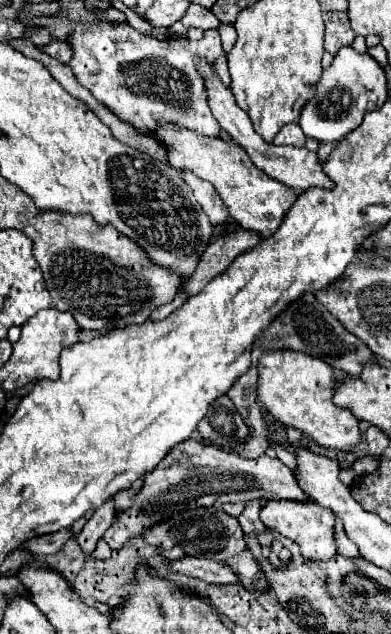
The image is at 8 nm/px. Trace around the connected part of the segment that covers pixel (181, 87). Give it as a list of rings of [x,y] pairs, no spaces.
[[[77,23],[75,33],[69,39],[69,45],[73,49],[73,59],[69,65],[71,65],[77,81],[83,87],[87,87],[99,103],[107,105],[121,121],[125,121],[141,131],[151,131],[163,123],[181,123],[181,127],[187,127],[191,131],[203,133],[203,135],[213,135],[213,137],[219,135],[221,127],[217,125],[217,119],[209,113],[209,105],[205,101],[203,77],[193,67],[195,57],[205,57],[207,61],[213,63],[223,53],[217,29],[205,31],[205,37],[199,41],[191,41],[185,37],[183,39],[165,37],[161,41],[161,39],[139,33],[137,29],[133,29],[127,23],[101,23],[95,29],[89,29],[89,27]]]

